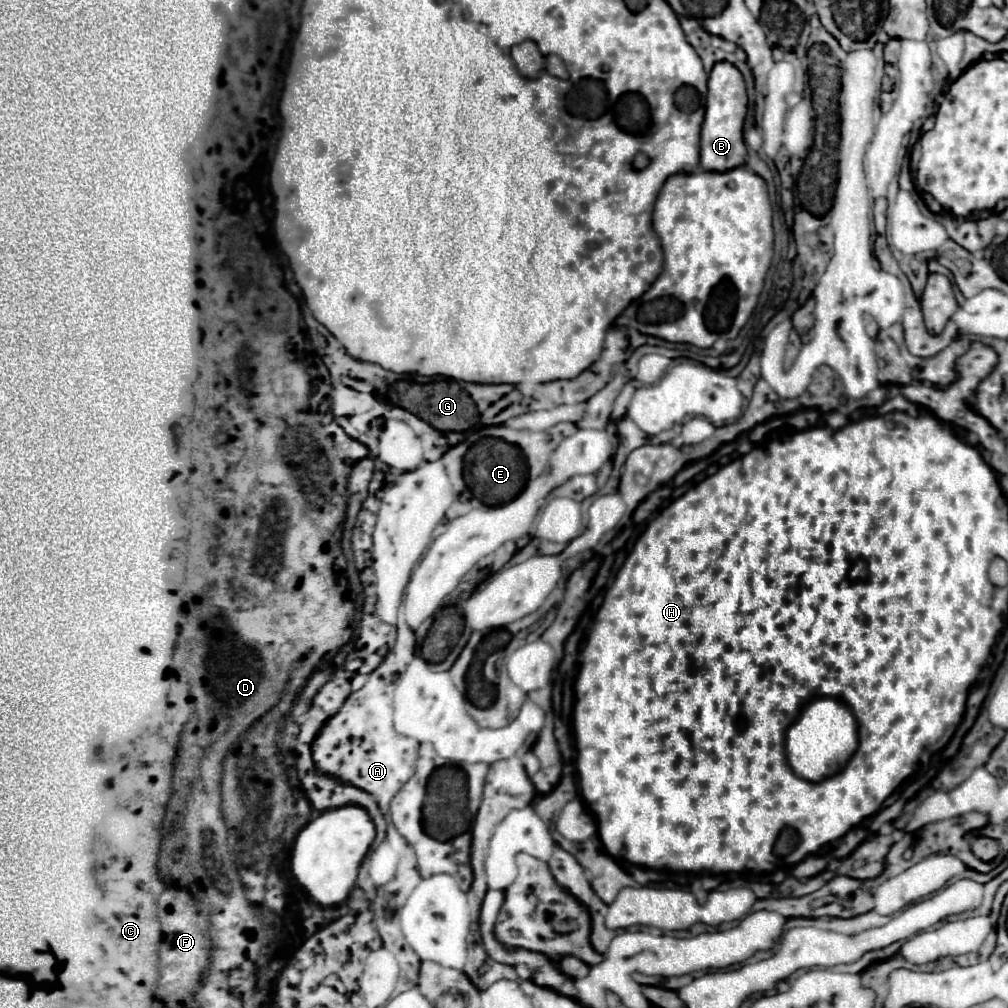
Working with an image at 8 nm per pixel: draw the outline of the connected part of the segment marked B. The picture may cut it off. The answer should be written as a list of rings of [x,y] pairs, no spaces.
[[[717,62],[709,74],[707,112],[701,128],[701,166],[705,170],[725,172],[745,162],[745,144],[743,144],[745,114],[747,114],[747,94],[741,72],[731,62]]]

